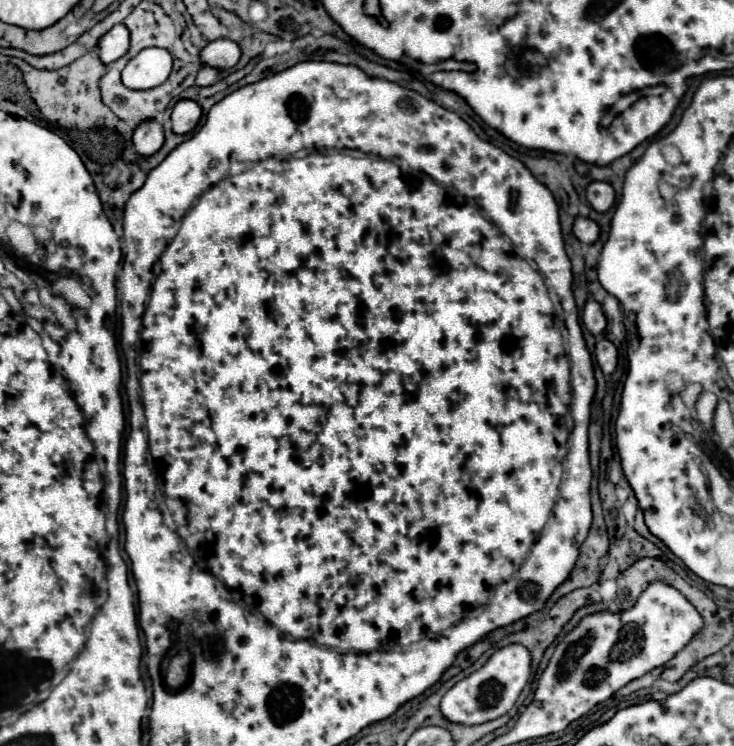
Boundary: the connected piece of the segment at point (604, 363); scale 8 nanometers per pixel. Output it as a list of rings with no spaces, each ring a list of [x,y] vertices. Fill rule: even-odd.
[[[600,338],[596,342],[596,362],[598,362],[598,366],[600,366],[600,370],[604,374],[612,374],[616,370],[618,350],[616,350],[616,346],[610,340]]]

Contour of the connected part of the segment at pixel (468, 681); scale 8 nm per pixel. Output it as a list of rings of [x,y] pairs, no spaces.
[[[520,644],[500,648],[490,656],[490,660],[480,670],[466,676],[444,694],[440,702],[440,712],[452,724],[474,726],[496,720],[514,706],[524,684],[528,682],[528,676],[530,676],[530,652]]]

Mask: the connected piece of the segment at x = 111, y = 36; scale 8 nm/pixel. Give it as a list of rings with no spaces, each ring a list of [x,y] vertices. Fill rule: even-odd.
[[[116,24],[108,34],[104,34],[98,42],[98,54],[100,54],[100,62],[104,62],[106,66],[112,64],[114,60],[118,60],[120,56],[124,56],[128,52],[130,46],[130,34],[128,28],[124,24]]]

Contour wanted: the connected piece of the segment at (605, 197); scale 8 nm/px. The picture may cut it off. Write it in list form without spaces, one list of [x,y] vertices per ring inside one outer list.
[[[592,182],[586,188],[586,198],[596,212],[606,212],[614,204],[614,190],[606,182]]]

